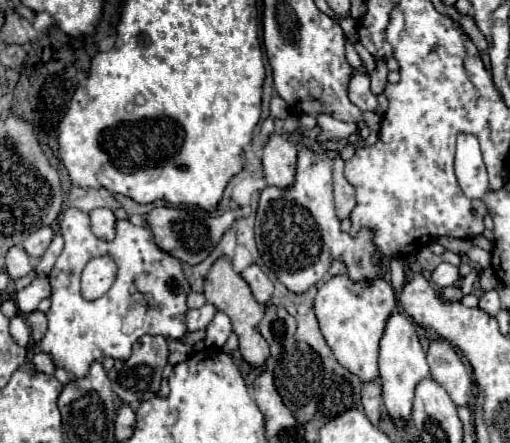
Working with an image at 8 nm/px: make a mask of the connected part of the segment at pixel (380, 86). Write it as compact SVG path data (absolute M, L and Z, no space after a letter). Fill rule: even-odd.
M377 61L377 69L371 73L371 91L375 95L383 93L385 85L387 85L387 73L389 73L387 65L383 61Z

